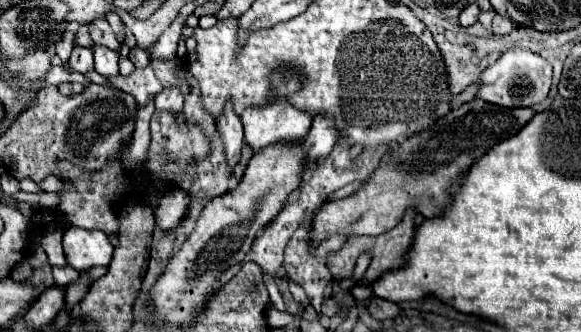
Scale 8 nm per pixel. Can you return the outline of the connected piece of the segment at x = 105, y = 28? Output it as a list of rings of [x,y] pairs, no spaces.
[[[97,18],[93,22],[89,22],[89,34],[93,38],[95,44],[101,44],[101,46],[107,46],[111,50],[119,50],[119,42],[115,38],[115,34],[111,32],[111,26],[107,24],[105,18]]]

